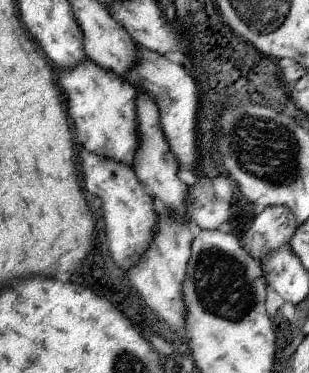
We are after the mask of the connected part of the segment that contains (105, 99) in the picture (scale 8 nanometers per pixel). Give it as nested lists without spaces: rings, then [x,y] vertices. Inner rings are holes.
[[[92,59],[78,63],[72,69],[62,69],[58,85],[66,99],[66,113],[72,121],[76,143],[84,149],[92,149],[92,153],[112,157],[114,161],[130,163],[138,145],[134,115],[136,91],[112,71],[106,71],[100,65],[96,65]]]

